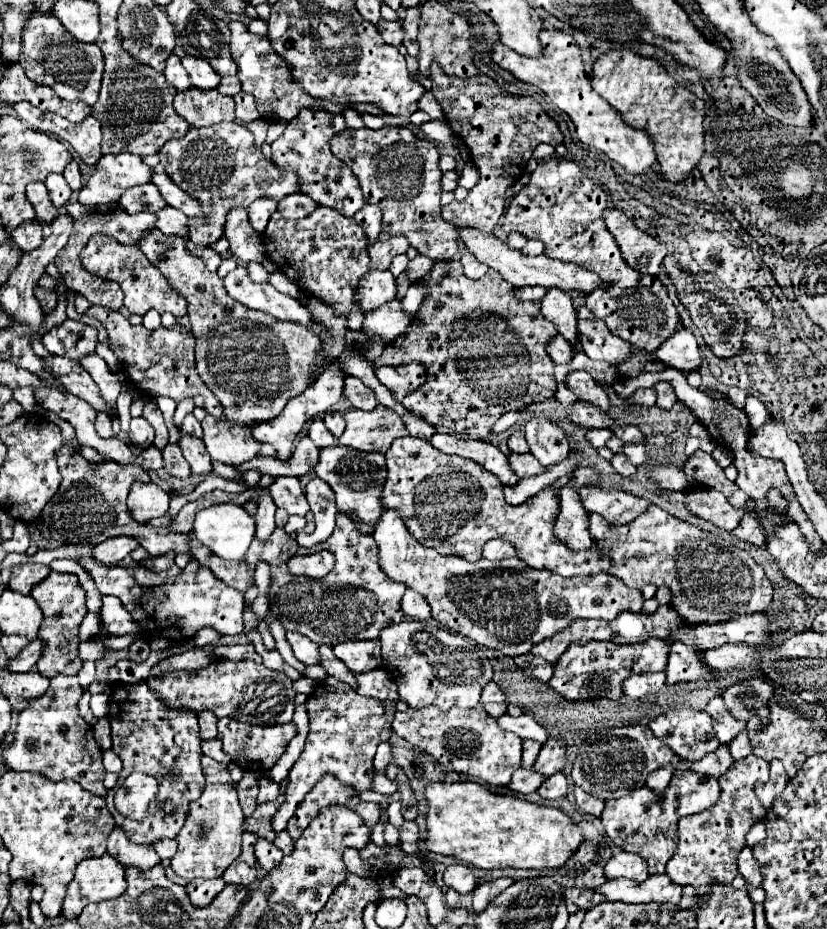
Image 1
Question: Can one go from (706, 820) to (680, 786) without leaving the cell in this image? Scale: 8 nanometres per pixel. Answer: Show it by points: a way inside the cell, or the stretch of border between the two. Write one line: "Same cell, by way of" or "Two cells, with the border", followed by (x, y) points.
Two cells, with the border (666, 874), (667, 863), (676, 853), (676, 828), (678, 828), (679, 821), (683, 817), (706, 811), (719, 802), (720, 785), (718, 780)

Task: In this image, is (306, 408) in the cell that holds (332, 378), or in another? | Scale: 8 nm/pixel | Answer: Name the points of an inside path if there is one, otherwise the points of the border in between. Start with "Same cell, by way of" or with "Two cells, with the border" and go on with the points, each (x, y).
Same cell, by way of (321, 390), (316, 407)

